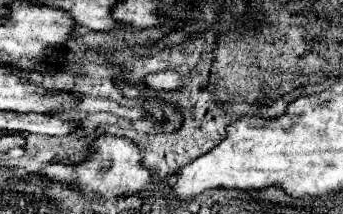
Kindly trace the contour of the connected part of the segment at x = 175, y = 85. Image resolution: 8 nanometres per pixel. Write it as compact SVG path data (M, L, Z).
M177 71L151 73L143 79L143 85L149 89L157 89L157 91L175 91L183 85L183 75Z

